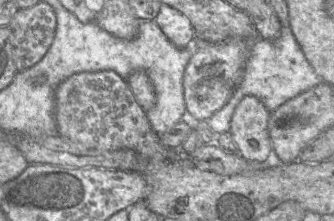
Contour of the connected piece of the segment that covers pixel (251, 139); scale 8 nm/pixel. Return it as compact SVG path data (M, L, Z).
M253 95L245 96L236 106L230 130L238 154L252 162L265 162L272 150L268 121L270 111Z

